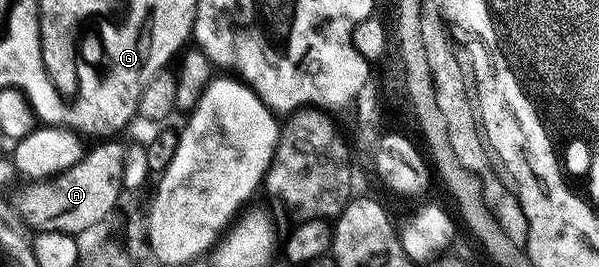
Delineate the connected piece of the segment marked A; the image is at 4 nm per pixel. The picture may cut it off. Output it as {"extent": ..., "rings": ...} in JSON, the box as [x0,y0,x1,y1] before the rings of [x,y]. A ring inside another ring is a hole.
{"extent":[17,139,126,237],"rings":[[[105,139],[98,142],[97,147],[91,148],[71,168],[67,168],[55,178],[42,183],[28,185],[19,195],[17,210],[28,228],[35,231],[65,233],[75,237],[96,223],[99,218],[106,215],[114,205],[120,202],[123,193],[123,175],[126,146],[120,144],[117,139]]]}

